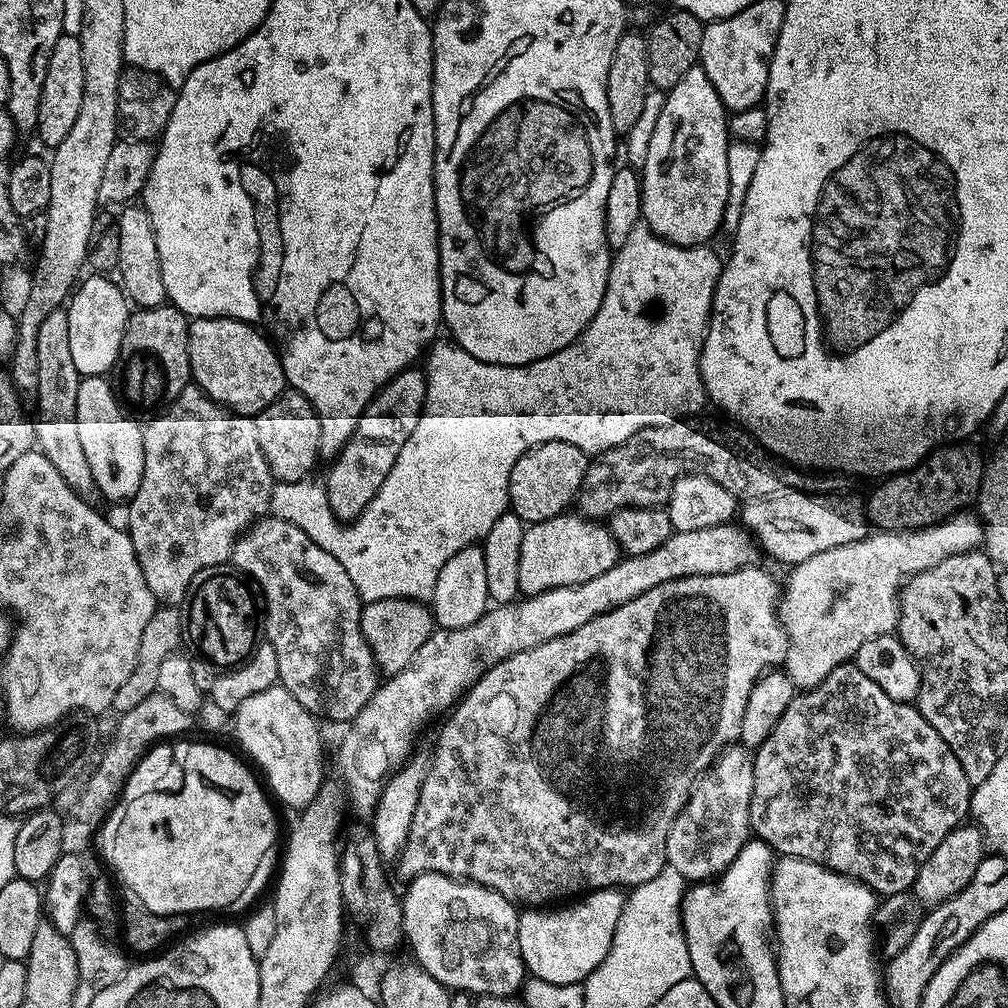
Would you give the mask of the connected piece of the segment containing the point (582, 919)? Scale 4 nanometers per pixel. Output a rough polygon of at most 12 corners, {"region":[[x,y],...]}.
{"region":[[597,888],[521,911],[525,969],[583,985],[610,950],[625,899]]}

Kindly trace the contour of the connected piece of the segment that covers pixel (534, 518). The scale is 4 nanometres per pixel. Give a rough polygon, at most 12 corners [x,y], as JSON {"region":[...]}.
{"region":[[561,440],[526,450],[508,503],[528,526],[567,513],[589,453]]}

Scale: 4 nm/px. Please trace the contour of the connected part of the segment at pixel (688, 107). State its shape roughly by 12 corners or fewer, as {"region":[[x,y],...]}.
{"region":[[704,68],[667,89],[640,215],[689,248],[721,230],[730,116]]}

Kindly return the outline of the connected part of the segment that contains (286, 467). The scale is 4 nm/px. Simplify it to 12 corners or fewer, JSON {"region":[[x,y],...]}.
{"region":[[285,390],[254,417],[273,481],[309,479],[320,423]]}

